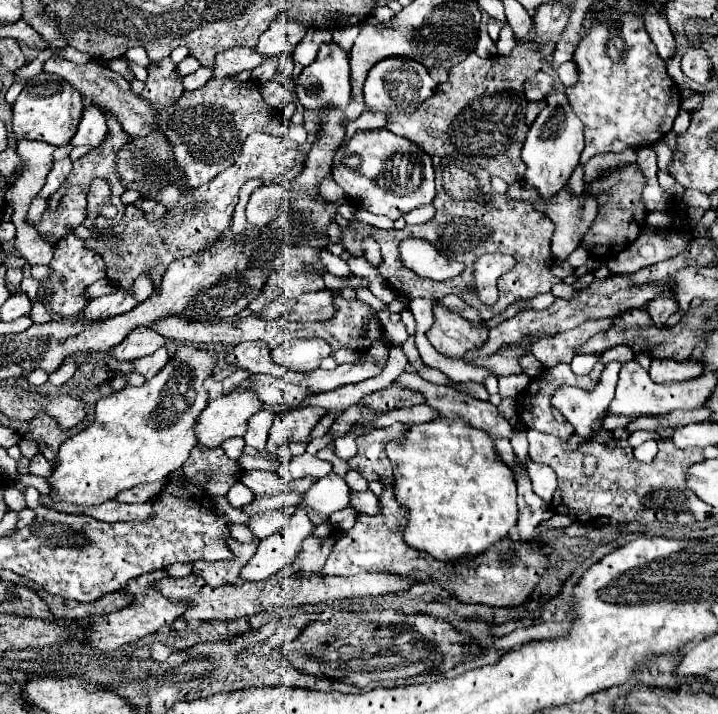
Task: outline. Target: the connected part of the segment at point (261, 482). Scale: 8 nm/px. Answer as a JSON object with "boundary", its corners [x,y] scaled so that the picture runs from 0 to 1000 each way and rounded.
{"boundary":[[[341,658],[333,669],[344,683],[355,689],[355,695],[383,695],[397,689],[397,672],[386,667],[386,661],[369,658]]]}

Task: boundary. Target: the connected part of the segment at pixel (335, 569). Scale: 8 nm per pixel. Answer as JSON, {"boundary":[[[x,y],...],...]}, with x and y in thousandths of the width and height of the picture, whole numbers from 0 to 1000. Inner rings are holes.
{"boundary":[[[539,681],[533,695],[531,695],[531,717],[525,723],[508,723],[503,720],[497,734],[483,745],[483,751],[472,754],[453,790],[453,804],[469,804],[469,807],[489,807],[489,804],[503,804],[503,801],[542,801],[542,804],[558,804],[575,812],[592,812],[592,815],[614,815],[611,801],[614,790],[595,776],[586,776],[584,770],[575,770],[564,762],[561,745],[558,745],[558,731],[561,742],[567,737],[570,717],[564,709],[558,709],[550,700],[550,683]]]}

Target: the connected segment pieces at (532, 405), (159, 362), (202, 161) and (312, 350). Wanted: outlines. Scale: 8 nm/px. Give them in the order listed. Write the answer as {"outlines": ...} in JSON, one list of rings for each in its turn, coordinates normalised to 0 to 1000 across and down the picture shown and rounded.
{"outlines":[[[[831,507],[829,515],[823,518],[823,524],[804,525],[795,518],[794,510],[780,508],[770,515],[756,515],[751,527],[740,529],[737,541],[717,557],[717,569],[720,569],[720,583],[723,588],[731,594],[731,599],[740,599],[740,602],[751,602],[751,605],[759,605],[759,608],[770,608],[776,611],[779,616],[790,616],[795,611],[795,594],[792,591],[779,591],[770,585],[767,580],[767,555],[770,549],[779,543],[779,541],[801,541],[811,546],[825,548],[834,532],[837,532],[837,521],[843,518],[843,510],[840,507]]],[[[227,485],[219,493],[213,493],[210,499],[199,499],[194,504],[185,504],[182,507],[185,510],[185,521],[191,521],[191,524],[196,524],[202,529],[210,529],[210,527],[216,527],[227,515],[227,510],[233,510],[233,501],[238,501],[238,496]]],[[[74,76],[60,90],[60,98],[93,112],[102,123],[107,123],[116,132],[118,140],[121,134],[132,134],[132,140],[149,146],[149,151],[155,151],[155,157],[166,162],[171,182],[182,193],[199,193],[210,185],[224,185],[241,204],[244,232],[255,241],[266,263],[274,263],[297,252],[302,244],[311,241],[311,235],[319,235],[336,216],[337,204],[347,188],[364,185],[377,190],[394,190],[397,176],[394,171],[389,171],[389,154],[369,146],[369,140],[361,134],[361,118],[350,112],[338,118],[327,118],[322,109],[297,112],[280,126],[258,126],[247,146],[224,151],[221,157],[213,154],[210,146],[199,140],[194,132],[182,129],[180,112],[174,112],[163,101],[149,98],[135,84],[127,84],[124,90],[104,90],[91,84],[85,76]]],[[[430,473],[430,476],[405,476],[391,482],[377,493],[383,507],[405,515],[411,521],[433,521],[444,515],[447,504],[461,499],[461,487],[453,476]]]]}

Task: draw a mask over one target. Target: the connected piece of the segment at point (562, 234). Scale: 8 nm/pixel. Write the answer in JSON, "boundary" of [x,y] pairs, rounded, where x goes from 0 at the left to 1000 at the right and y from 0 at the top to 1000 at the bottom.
{"boundary":[[[784,263],[770,280],[759,286],[762,303],[773,314],[767,353],[773,361],[787,364],[804,345],[809,345],[812,331],[831,303],[834,283],[826,272],[804,277],[804,272],[795,272],[792,263]]]}

